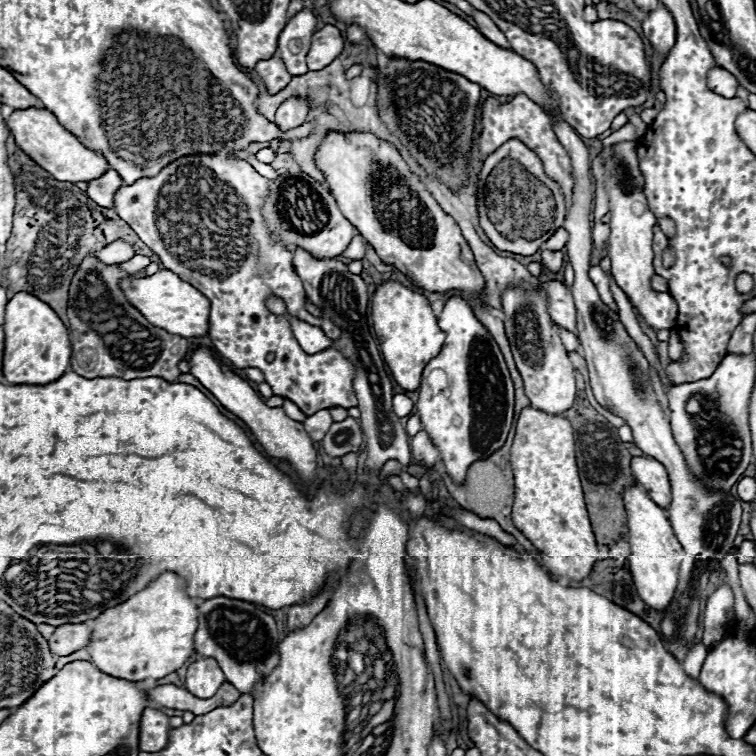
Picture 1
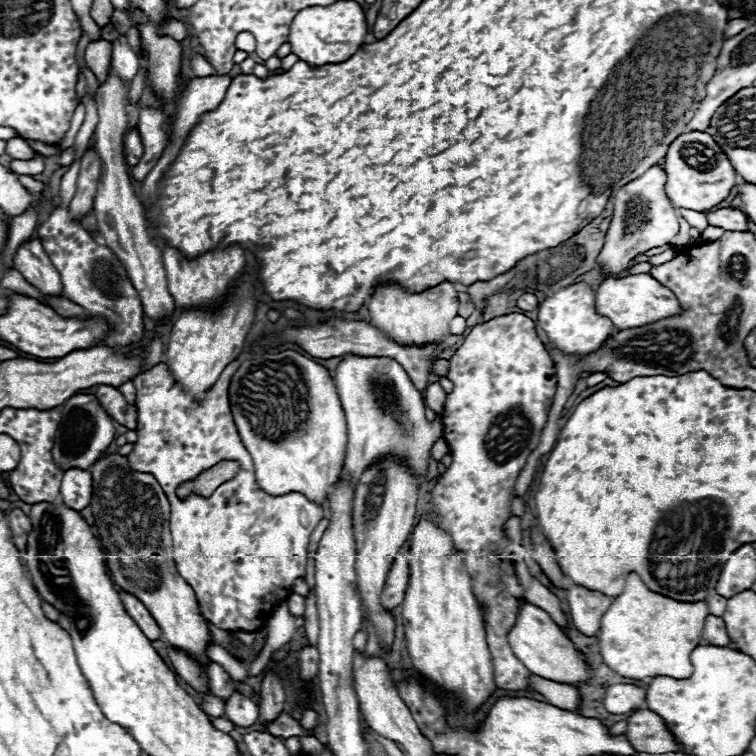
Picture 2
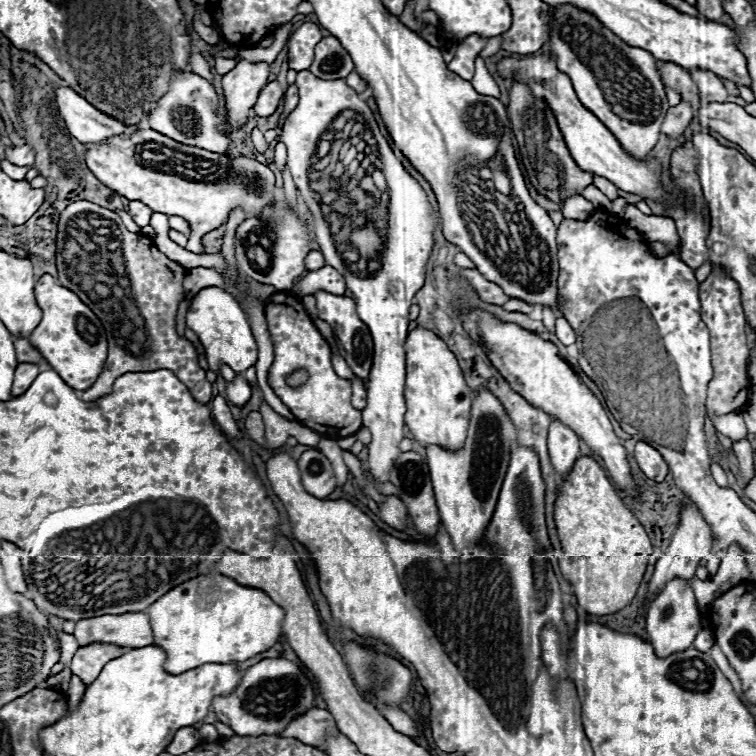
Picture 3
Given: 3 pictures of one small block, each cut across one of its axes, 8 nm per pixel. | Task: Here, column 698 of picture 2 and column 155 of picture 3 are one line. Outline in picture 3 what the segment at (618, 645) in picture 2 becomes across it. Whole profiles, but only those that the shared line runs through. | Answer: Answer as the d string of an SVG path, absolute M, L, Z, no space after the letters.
M202 574L178 584L172 588L172 592L166 592L160 600L156 600L156 604L148 608L148 616L154 632L154 644L166 650L168 658L164 668L170 674L182 674L202 664L244 662L260 652L266 652L280 640L284 622L284 610L264 590L236 584L234 580L228 580L220 574Z

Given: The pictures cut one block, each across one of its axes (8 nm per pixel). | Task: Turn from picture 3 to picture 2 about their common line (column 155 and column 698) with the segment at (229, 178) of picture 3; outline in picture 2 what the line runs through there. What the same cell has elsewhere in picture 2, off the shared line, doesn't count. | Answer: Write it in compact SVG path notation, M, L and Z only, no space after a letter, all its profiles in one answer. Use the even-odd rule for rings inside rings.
M684 132L682 136L678 136L678 140L674 140L674 144L670 144L668 154L666 154L666 164L664 164L664 172L666 172L666 194L668 198L686 210L710 210L716 204L720 204L722 200L728 198L730 190L736 186L736 172L730 164L730 160L726 158L726 154L718 148L718 144L712 140L712 136L708 132ZM686 156L696 156L700 160L700 170L692 168L686 164Z

